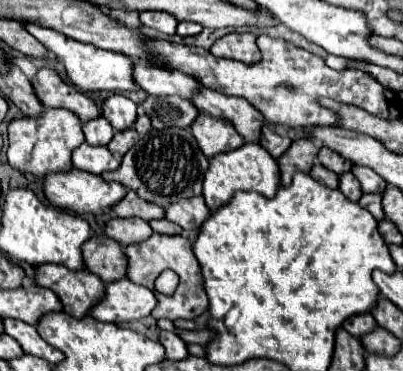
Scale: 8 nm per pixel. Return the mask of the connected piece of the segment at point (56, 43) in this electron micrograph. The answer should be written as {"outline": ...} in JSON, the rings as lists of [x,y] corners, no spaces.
{"outline":[[[26,24],[26,30],[38,38],[50,52],[54,52],[58,56],[58,60],[62,60],[68,78],[72,80],[72,84],[76,84],[80,90],[84,92],[100,92],[100,90],[112,90],[112,92],[140,92],[142,88],[136,84],[134,80],[134,64],[128,56],[120,54],[120,52],[108,52],[108,50],[100,50],[92,44],[84,44],[78,40],[72,40],[56,30],[50,28],[42,28],[36,24]]]}

